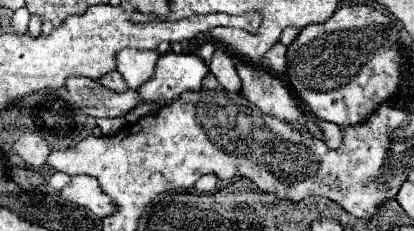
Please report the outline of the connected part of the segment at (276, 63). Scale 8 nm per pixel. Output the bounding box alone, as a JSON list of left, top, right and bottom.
[265,41,285,75]

